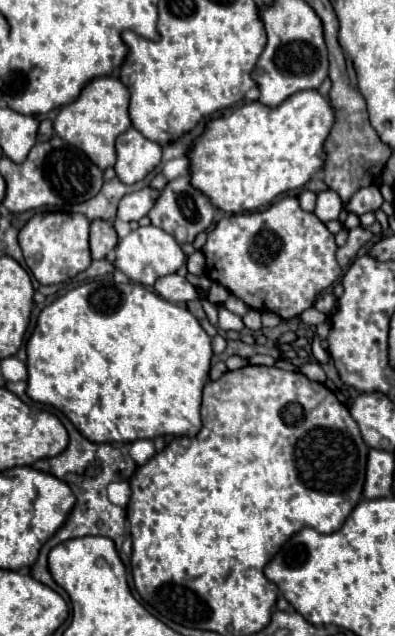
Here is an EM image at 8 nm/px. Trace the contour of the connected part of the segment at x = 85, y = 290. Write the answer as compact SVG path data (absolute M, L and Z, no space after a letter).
M90 281L42 309L26 343L28 397L62 411L94 443L154 439L162 435L194 437L200 423L202 387L208 379L212 347L198 319L152 289L136 283Z

